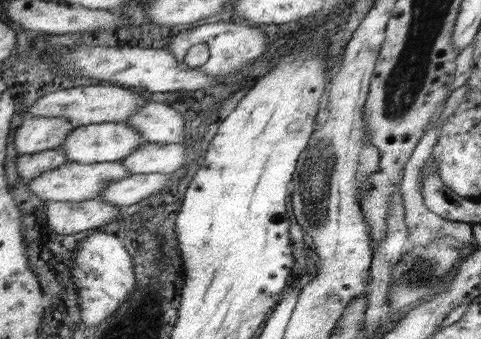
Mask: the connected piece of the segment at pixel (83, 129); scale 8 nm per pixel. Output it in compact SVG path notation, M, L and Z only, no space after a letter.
M107 122L74 127L72 132L68 133L64 142L57 146L57 149L70 162L96 164L100 162L121 161L125 156L135 151L143 142L143 138L135 131L135 128L130 128L125 122Z

